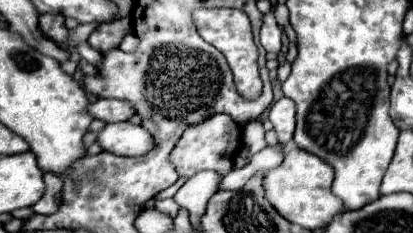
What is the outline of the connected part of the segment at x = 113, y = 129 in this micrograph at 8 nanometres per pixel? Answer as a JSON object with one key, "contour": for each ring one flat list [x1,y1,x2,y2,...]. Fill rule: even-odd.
{"contour":[[132,122,106,124,98,134,98,142,102,150,118,156,144,156,154,148,152,134]]}

